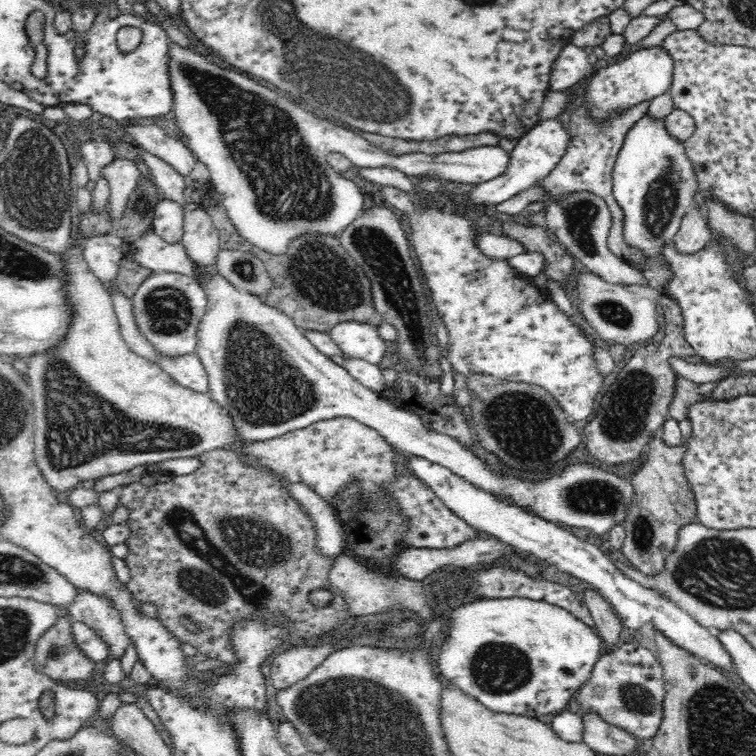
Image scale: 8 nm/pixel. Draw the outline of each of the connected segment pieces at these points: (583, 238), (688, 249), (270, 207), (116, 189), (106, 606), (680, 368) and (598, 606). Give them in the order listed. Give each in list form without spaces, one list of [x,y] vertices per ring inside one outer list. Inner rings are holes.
[[[538,180],[527,190],[496,206],[496,209],[509,215],[517,215],[534,203],[544,205],[542,210],[546,211],[545,221],[548,231],[572,256],[580,259],[586,270],[595,272],[612,284],[621,282],[622,284],[644,285],[644,275],[640,275],[626,261],[618,259],[607,245],[612,216],[602,197],[585,191],[559,194],[558,197],[552,197],[552,194],[541,186],[541,180]]]
[[[691,206],[672,239],[676,251],[683,256],[690,256],[703,250],[713,234],[708,226],[705,210]]]
[[[169,42],[169,71],[174,95],[173,126],[178,126],[188,138],[188,148],[201,160],[210,172],[210,183],[221,200],[225,215],[232,222],[236,233],[260,251],[270,254],[284,254],[288,244],[304,234],[342,234],[364,208],[364,196],[351,179],[334,171],[326,161],[328,152],[340,152],[352,165],[364,168],[388,167],[396,169],[411,178],[431,178],[457,182],[458,184],[480,184],[500,176],[508,166],[510,155],[498,145],[476,146],[460,152],[442,152],[442,154],[392,154],[352,130],[340,127],[316,111],[299,102],[290,102],[278,92],[256,84],[254,80],[218,68],[210,64],[212,60],[198,56],[174,42]]]
[[[115,157],[100,168],[100,177],[106,179],[110,190],[108,218],[115,228],[124,215],[130,194],[136,188],[140,171],[133,159]]]
[[[76,587],[76,596],[68,606],[68,612],[73,621],[83,622],[95,630],[110,646],[111,657],[120,659],[130,640],[120,611],[109,596]]]
[[[673,357],[671,363],[675,372],[697,384],[716,383],[730,376],[735,370],[730,366],[722,366],[720,363],[690,363],[686,360],[680,360],[680,357]]]
[[[592,589],[584,594],[583,604],[588,607],[594,623],[593,628],[604,643],[604,655],[610,654],[617,646],[623,623],[613,611],[610,603]]]

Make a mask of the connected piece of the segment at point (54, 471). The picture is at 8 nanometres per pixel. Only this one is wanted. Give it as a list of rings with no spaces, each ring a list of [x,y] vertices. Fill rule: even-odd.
[[[80,227],[78,228],[78,233],[79,236],[73,239],[72,244],[68,244],[68,248],[65,248],[65,252],[56,255],[61,258],[61,262],[63,262],[62,269],[64,269],[64,273],[66,273],[66,278],[64,278],[64,282],[62,282],[62,291],[64,291],[66,303],[68,303],[68,307],[70,307],[70,311],[72,311],[72,314],[70,314],[71,322],[69,323],[69,332],[64,335],[64,338],[62,338],[60,342],[56,342],[56,346],[48,348],[48,352],[32,354],[30,358],[26,358],[27,371],[24,374],[32,389],[33,396],[35,462],[38,464],[42,476],[44,476],[44,482],[52,487],[52,491],[56,493],[56,496],[63,499],[68,492],[76,488],[76,486],[80,486],[80,484],[86,482],[86,480],[97,481],[98,479],[110,476],[110,474],[120,474],[130,471],[142,464],[159,463],[163,460],[172,460],[172,458],[198,456],[198,454],[202,454],[202,452],[221,449],[222,446],[226,446],[226,444],[243,442],[239,440],[238,435],[236,435],[234,423],[232,423],[232,419],[228,419],[228,413],[224,412],[224,408],[216,405],[216,402],[212,400],[212,397],[208,395],[208,393],[192,391],[192,389],[178,384],[170,378],[168,373],[162,370],[160,365],[132,352],[132,349],[125,343],[120,333],[119,322],[109,289],[106,288],[101,280],[92,272],[92,269],[88,267],[86,263],[86,259],[84,259],[82,247],[82,240],[84,240],[84,237],[81,236]]]

